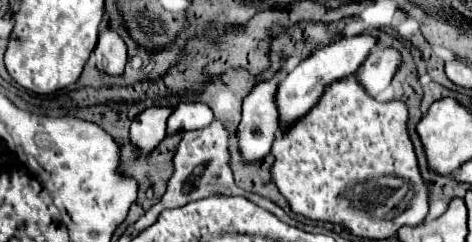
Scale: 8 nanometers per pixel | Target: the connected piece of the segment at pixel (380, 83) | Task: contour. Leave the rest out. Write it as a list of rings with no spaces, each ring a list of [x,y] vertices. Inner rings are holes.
[[[375,49],[367,55],[357,71],[357,81],[369,97],[383,102],[393,99],[391,79],[399,65],[399,53],[395,49]]]

